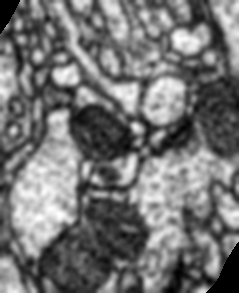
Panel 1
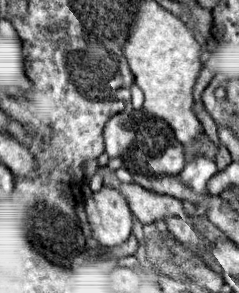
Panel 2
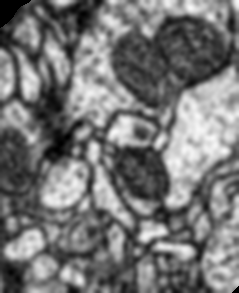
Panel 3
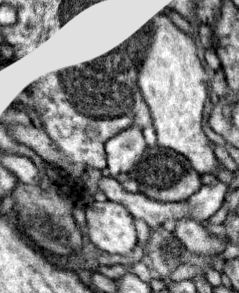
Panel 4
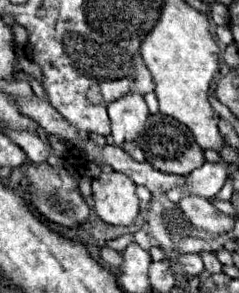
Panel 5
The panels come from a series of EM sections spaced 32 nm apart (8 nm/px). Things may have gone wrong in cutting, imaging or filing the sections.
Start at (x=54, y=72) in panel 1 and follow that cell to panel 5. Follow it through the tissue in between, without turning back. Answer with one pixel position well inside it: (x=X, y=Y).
(x=207, y=181)

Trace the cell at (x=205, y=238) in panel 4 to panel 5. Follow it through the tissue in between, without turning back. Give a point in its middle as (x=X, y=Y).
(x=203, y=214)

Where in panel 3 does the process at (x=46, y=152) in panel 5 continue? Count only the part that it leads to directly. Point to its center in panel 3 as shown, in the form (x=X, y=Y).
(x=30, y=88)

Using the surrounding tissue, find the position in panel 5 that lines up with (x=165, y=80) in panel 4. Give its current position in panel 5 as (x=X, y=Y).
(x=170, y=50)

